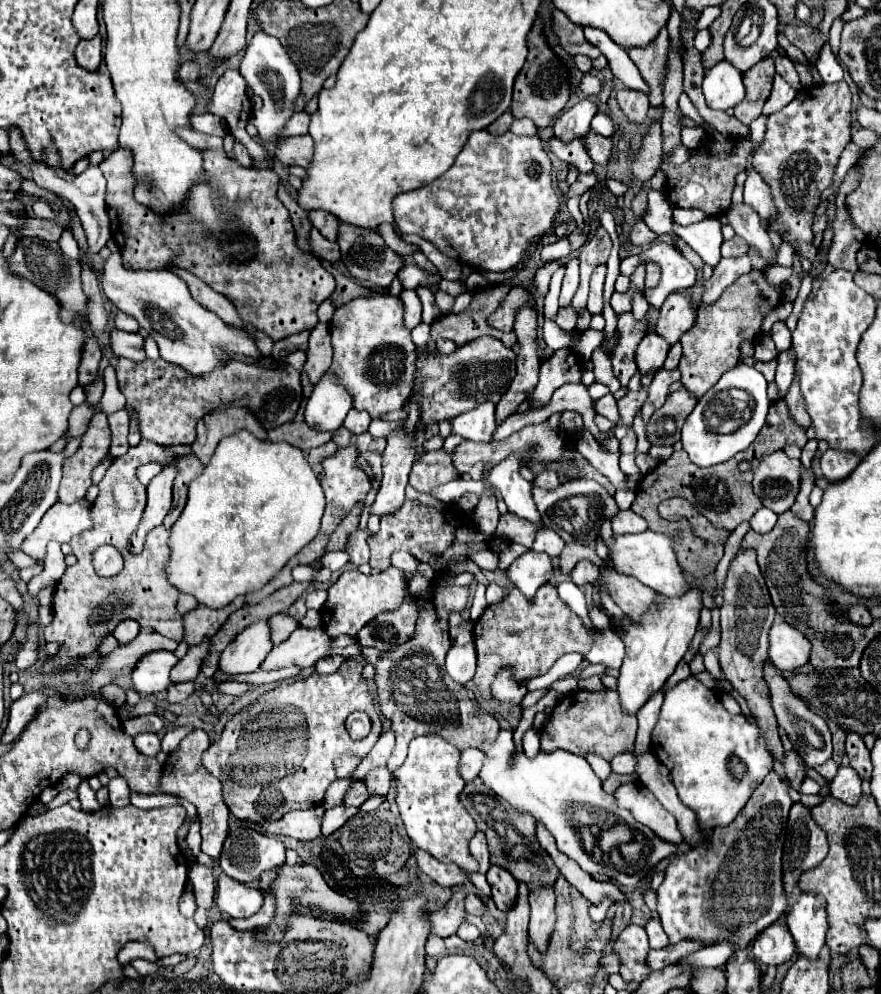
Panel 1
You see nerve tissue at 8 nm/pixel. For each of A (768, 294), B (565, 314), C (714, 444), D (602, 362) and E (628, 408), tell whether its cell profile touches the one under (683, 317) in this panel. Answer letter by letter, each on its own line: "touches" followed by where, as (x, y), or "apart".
A: touches (691, 326)
B: apart
C: apart
D: apart
E: apart

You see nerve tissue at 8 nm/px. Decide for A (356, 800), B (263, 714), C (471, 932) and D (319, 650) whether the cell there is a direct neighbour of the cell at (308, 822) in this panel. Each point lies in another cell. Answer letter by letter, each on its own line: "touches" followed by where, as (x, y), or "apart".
A: apart
B: touches (292, 810)
C: apart
D: apart

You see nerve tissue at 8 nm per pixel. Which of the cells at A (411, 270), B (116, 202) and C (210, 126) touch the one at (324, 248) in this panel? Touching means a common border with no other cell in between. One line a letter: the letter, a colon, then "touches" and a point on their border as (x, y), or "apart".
A: apart
B: touches (316, 256)
C: apart

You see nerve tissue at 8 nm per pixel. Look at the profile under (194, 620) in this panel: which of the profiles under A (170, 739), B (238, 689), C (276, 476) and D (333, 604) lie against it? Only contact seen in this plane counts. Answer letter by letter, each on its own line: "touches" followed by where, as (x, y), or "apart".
A: apart
B: apart
C: touches (223, 606)
D: apart

